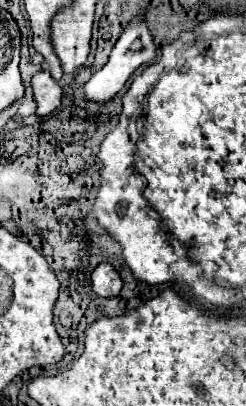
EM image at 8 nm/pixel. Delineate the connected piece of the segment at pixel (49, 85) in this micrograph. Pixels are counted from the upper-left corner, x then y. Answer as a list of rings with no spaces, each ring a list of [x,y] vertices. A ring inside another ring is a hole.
[[[40,71],[32,77],[32,89],[34,89],[34,99],[38,103],[36,115],[50,115],[56,107],[60,107],[62,99],[62,87],[52,79],[48,71]]]

